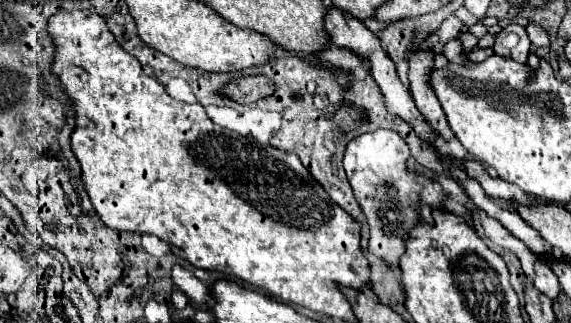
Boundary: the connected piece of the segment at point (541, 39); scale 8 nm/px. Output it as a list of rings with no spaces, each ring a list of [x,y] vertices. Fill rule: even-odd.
[[[529,23],[529,25],[525,27],[525,31],[527,31],[527,35],[529,35],[529,39],[531,39],[533,45],[537,45],[537,47],[547,47],[547,45],[549,45],[549,37],[547,37],[545,29],[541,29],[541,25]]]

